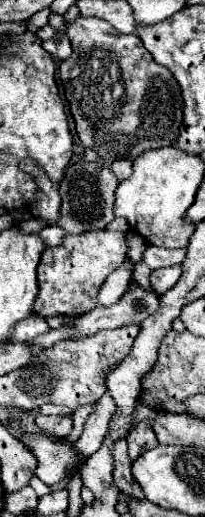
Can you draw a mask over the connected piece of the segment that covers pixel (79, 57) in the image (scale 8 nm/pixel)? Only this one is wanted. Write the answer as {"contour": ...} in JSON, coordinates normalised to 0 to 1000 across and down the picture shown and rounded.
{"contour":[[[385,33],[327,52],[327,72],[346,79],[356,103],[288,126],[288,149],[307,157],[317,188],[337,195],[366,250],[405,284],[473,292],[502,311],[541,315],[571,308],[649,311],[727,288],[854,277],[854,265],[893,242],[893,188],[873,161],[824,133],[746,118],[737,103],[698,91],[668,68],[571,64],[522,41],[483,41],[473,33]]]}

